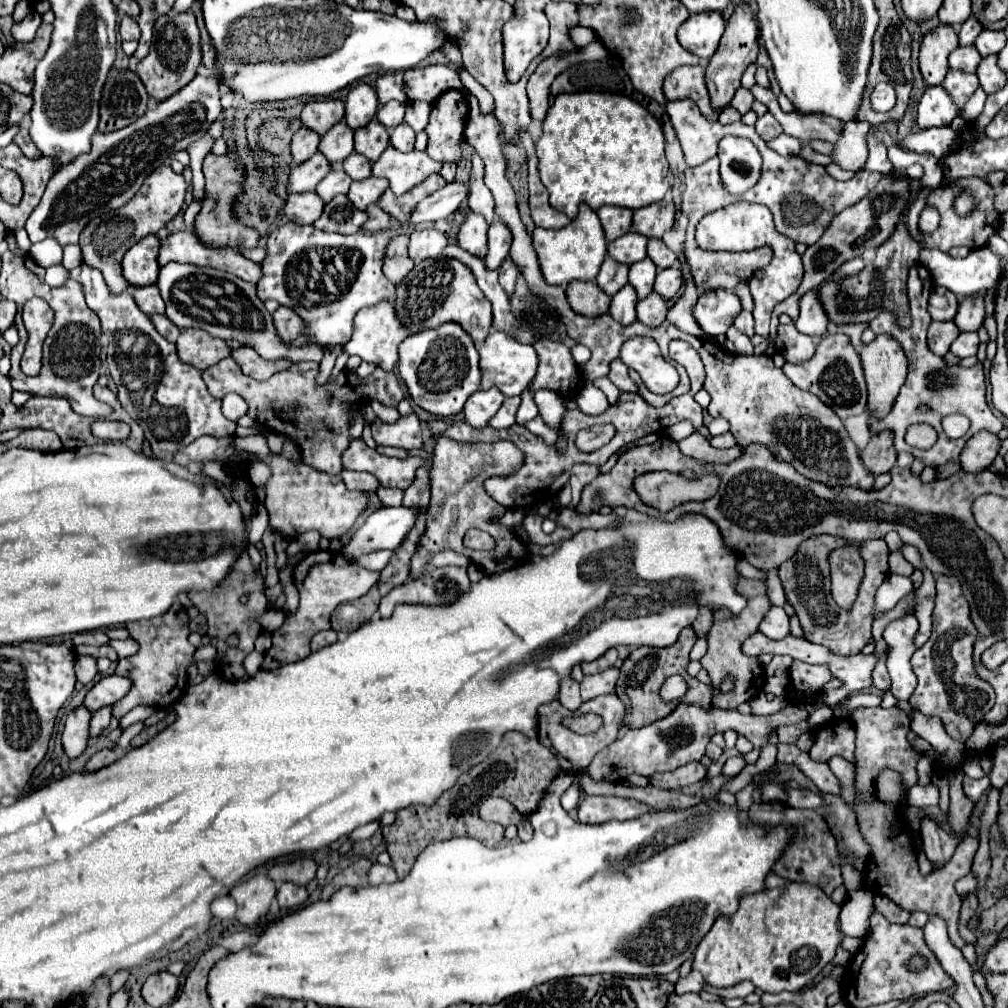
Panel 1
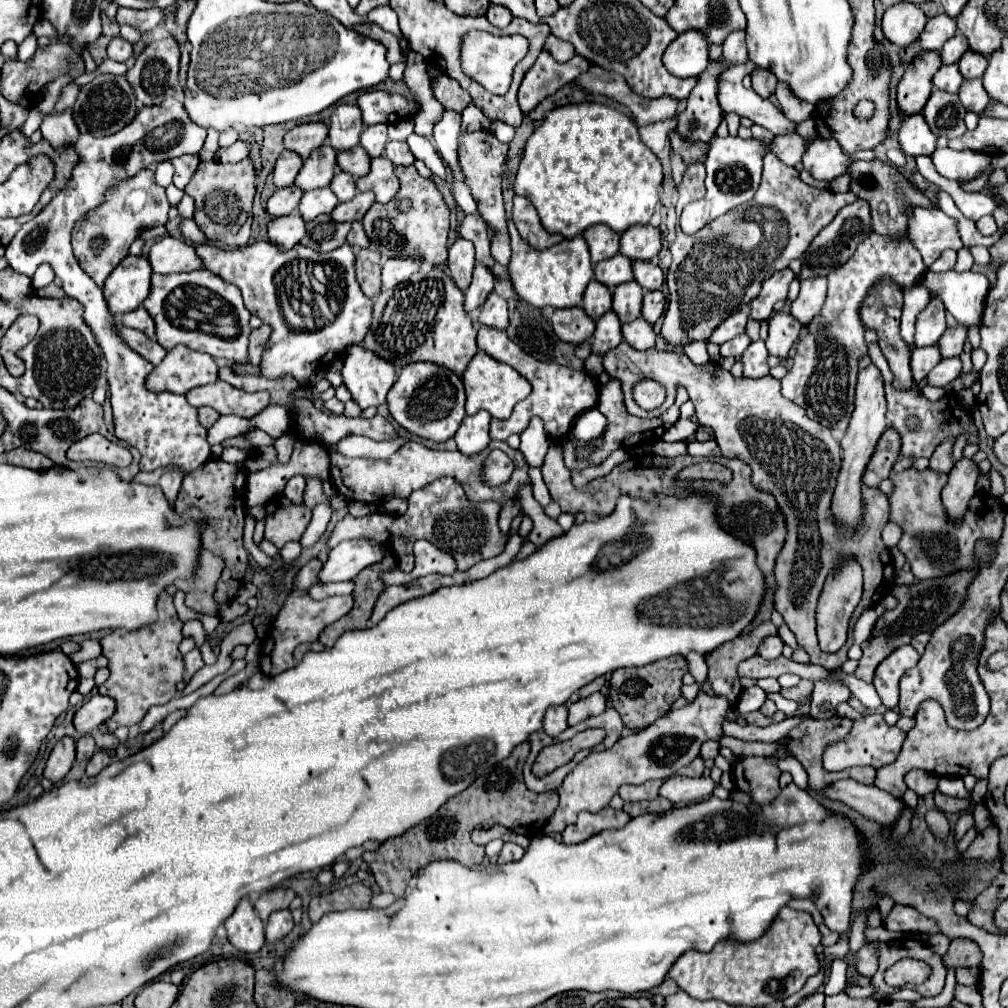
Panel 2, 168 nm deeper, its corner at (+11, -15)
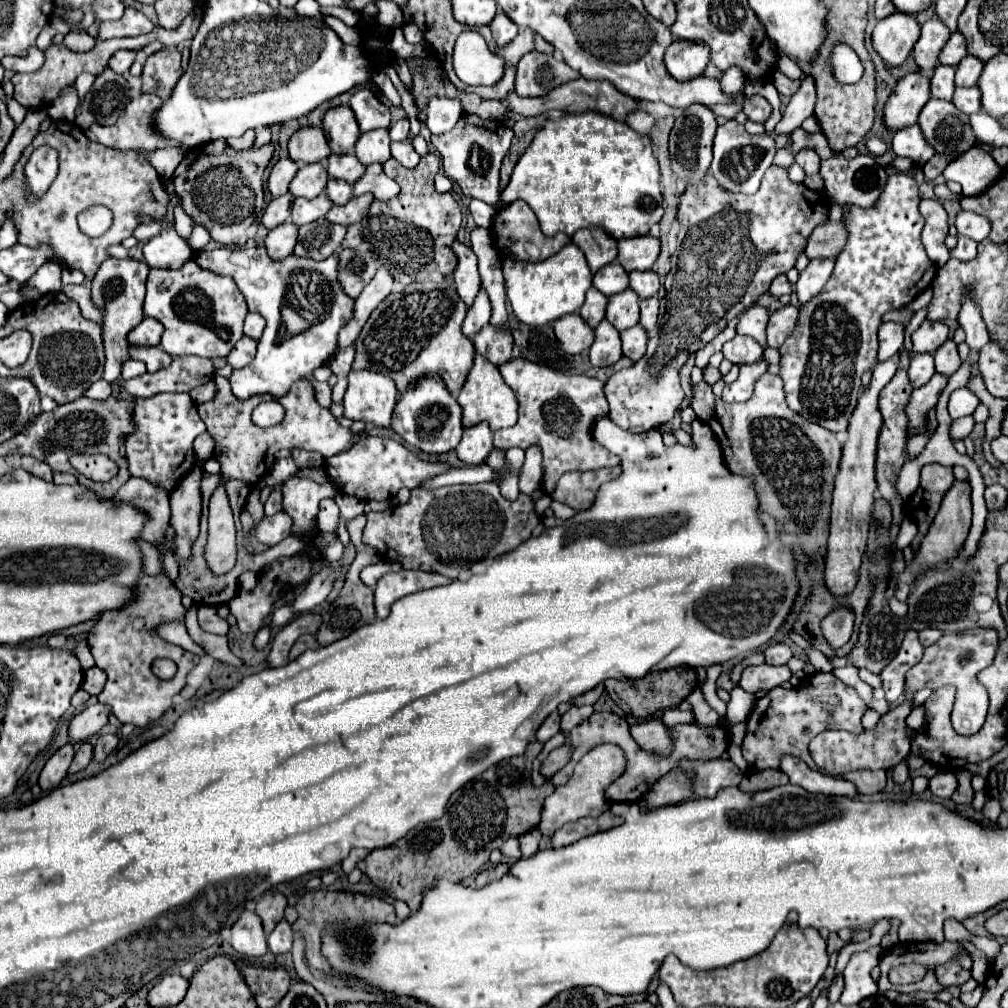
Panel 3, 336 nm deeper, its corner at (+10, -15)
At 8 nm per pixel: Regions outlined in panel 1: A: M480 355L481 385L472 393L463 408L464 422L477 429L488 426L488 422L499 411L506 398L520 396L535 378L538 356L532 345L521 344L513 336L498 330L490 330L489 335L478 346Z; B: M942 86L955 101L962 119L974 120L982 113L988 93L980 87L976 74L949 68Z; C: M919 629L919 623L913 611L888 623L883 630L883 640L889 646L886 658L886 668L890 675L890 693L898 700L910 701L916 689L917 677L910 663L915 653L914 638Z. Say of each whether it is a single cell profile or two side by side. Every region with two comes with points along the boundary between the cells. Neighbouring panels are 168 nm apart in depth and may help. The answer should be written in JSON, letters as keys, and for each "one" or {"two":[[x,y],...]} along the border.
{"A":{"two":[[480,388],[486,389],[494,386],[506,397]]},"B":{"two":[[979,87],[965,101],[961,112]]},"C":"one"}

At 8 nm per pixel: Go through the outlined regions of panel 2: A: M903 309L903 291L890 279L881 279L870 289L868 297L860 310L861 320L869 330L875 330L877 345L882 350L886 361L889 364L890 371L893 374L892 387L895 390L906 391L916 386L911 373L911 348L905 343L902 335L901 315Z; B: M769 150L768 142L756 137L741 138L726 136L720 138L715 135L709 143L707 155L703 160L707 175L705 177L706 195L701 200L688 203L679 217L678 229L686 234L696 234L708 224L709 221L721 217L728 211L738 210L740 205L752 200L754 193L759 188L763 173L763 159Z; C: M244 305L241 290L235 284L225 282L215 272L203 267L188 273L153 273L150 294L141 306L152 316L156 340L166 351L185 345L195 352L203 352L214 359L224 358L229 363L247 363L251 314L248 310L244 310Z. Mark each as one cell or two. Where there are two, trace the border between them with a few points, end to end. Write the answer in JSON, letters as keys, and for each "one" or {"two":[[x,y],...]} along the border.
{"A":"one","B":"one","C":"one"}

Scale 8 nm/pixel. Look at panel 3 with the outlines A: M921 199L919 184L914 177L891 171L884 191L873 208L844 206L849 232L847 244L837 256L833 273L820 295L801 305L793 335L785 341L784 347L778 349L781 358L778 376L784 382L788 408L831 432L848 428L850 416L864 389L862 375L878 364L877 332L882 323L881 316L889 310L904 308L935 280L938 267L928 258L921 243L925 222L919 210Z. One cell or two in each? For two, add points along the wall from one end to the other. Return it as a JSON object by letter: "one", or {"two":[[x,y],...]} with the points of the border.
{"A":"one"}

